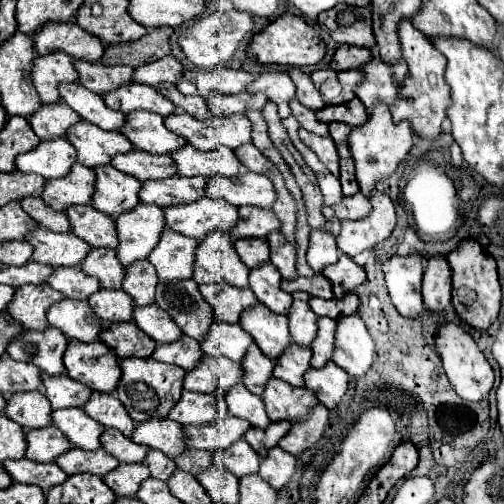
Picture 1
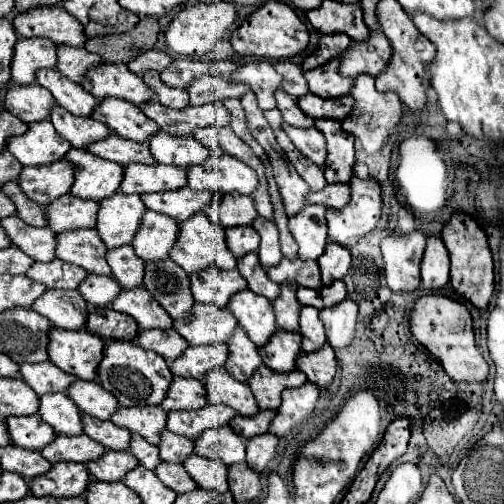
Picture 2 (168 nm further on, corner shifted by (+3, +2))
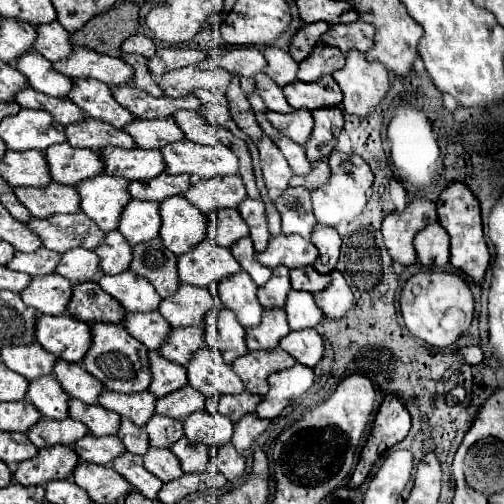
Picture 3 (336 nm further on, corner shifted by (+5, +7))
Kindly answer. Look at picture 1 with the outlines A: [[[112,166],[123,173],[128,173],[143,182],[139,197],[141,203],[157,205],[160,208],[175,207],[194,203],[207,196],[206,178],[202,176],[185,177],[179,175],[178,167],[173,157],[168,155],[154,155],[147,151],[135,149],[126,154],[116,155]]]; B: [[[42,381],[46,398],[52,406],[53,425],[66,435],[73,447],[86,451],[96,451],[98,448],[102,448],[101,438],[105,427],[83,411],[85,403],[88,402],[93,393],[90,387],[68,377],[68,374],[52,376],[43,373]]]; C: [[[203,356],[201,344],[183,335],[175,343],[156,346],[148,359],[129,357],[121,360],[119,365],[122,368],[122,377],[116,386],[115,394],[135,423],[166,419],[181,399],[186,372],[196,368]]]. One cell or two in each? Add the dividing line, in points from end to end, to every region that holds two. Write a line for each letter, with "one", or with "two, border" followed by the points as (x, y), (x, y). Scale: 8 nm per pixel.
A: two, border (178, 175), (173, 174), (167, 178), (143, 182)
B: two, border (82, 408), (71, 406), (53, 411)
C: two, border (152, 356), (155, 360), (176, 364), (187, 371)

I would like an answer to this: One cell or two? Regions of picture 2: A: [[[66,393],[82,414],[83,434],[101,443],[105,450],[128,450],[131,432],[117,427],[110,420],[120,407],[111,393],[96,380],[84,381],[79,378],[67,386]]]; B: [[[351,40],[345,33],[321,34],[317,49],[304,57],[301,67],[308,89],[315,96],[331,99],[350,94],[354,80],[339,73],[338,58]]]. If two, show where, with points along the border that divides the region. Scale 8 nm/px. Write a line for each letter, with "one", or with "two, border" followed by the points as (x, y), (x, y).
A: two, border (82, 414), (86, 413), (96, 418), (109, 420)
B: two, border (337, 58), (331, 58), (314, 68), (303, 71)

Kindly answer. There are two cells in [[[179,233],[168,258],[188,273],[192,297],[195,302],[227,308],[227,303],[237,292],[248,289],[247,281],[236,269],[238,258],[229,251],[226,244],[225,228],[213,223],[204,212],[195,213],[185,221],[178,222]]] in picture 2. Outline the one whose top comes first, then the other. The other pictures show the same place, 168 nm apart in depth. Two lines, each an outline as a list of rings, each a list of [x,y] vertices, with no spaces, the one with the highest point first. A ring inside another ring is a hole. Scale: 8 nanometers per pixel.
[[[204,212],[195,213],[189,216],[185,221],[178,222],[179,233],[173,244],[168,258],[172,259],[176,265],[183,268],[184,273],[196,273],[197,270],[207,267],[220,267],[220,269],[236,268],[238,258],[229,251],[226,244],[225,228],[213,223]]]
[[[212,266],[188,274],[188,277],[195,302],[220,308],[227,308],[235,293],[248,289],[247,281],[236,268],[225,270]]]

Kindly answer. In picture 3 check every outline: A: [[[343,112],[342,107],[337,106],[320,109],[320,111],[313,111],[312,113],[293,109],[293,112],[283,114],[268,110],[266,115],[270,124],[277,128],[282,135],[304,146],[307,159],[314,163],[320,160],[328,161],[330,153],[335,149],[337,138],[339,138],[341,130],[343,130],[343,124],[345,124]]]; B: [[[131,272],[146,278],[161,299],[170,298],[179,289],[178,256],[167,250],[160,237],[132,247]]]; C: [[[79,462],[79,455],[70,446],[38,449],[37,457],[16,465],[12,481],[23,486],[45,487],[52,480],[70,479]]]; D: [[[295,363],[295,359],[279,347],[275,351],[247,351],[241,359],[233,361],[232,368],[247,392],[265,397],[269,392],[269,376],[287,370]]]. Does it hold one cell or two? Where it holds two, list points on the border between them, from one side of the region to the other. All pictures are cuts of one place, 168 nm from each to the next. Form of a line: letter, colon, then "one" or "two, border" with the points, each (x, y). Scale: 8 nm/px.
A: two, border (312, 113), (312, 132), (304, 145)
B: one
C: one
D: one

